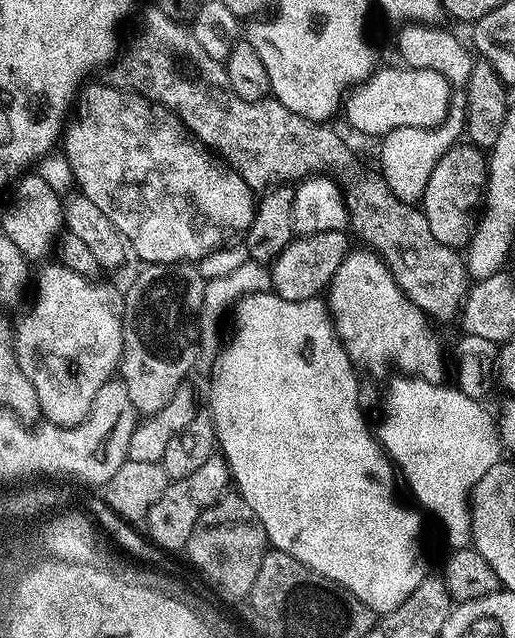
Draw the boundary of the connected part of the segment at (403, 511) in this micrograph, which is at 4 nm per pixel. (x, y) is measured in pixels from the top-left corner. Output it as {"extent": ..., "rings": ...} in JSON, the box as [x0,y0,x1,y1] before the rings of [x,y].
{"extent":[207,292,427,615],"rings":[[[266,292],[245,296],[237,302],[235,312],[237,312],[237,323],[233,326],[233,339],[229,343],[226,341],[220,347],[211,366],[213,375],[209,378],[207,412],[213,418],[217,446],[229,465],[236,493],[240,494],[243,500],[247,500],[247,504],[251,504],[251,512],[259,516],[259,524],[263,524],[268,545],[272,549],[282,550],[295,556],[295,560],[299,560],[329,581],[336,582],[378,615],[389,614],[395,608],[399,608],[399,604],[403,604],[403,600],[407,600],[407,596],[411,596],[411,592],[415,592],[415,588],[419,588],[419,584],[427,577],[425,546],[421,543],[422,515],[412,505],[404,506],[397,499],[398,475],[395,473],[393,461],[377,441],[371,426],[365,423],[365,414],[361,411],[361,390],[357,387],[358,371],[349,359],[349,353],[337,338],[337,330],[333,326],[328,305],[320,297],[302,302],[288,302],[278,294]]]}

